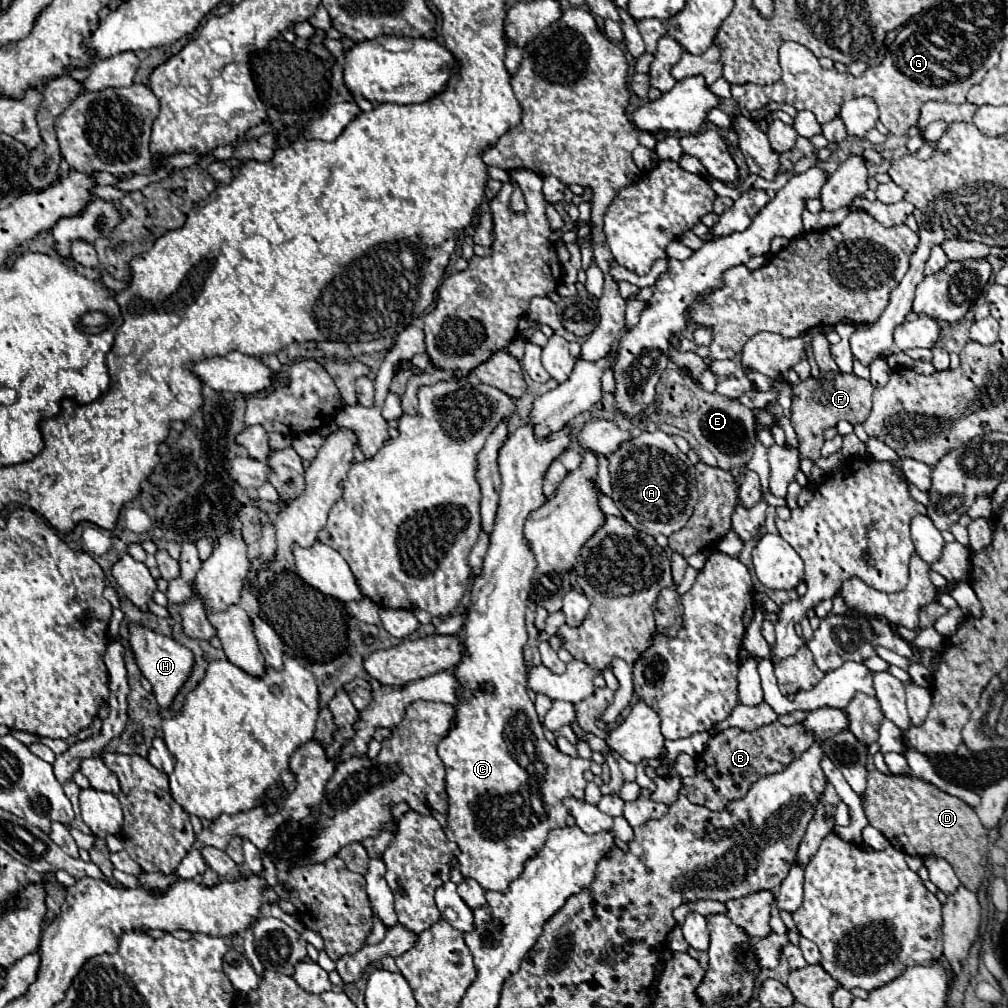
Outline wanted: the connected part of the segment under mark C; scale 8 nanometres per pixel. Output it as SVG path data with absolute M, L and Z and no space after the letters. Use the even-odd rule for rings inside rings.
M525 424L521 428L517 428L505 442L505 446L501 448L499 452L499 460L497 460L497 466L499 466L499 474L501 474L501 496L499 496L499 508L497 508L497 518L495 518L495 526L493 526L493 532L491 532L491 544L489 544L489 550L485 554L485 560L483 560L483 568L481 568L481 574L477 574L473 578L473 586L471 586L471 602L469 602L469 608L465 610L465 624L463 624L463 632L461 632L461 644L463 644L463 656L459 660L459 664L453 668L453 674L455 678L459 680L459 686L457 686L457 696L459 696L459 702L453 706L455 708L455 716L453 716L453 724L449 728L449 732L441 738L441 742L437 744L437 754L439 758L443 760L445 764L445 792L447 792L447 826L443 826L443 832L445 836L457 844L459 848L459 854L451 860L451 866L455 870L459 870L465 878L473 878L477 880L485 890L505 890L505 886L509 886L509 882L513 878L517 878L523 870L523 864L525 860L529 860L531 856L537 854L537 850L541 848L541 844L547 840L549 832L555 830L555 828L565 828L565 820L567 820L567 808L563 806L563 798L567 796L575 796L575 798L583 798L583 790L585 790L585 784L587 780L583 778L583 772L591 766L591 760L583 760L583 758L571 758L571 756L565 756L561 754L553 744L549 744L549 740L545 738L543 734L543 728L539 726L539 718L537 718L537 712L535 712L535 706L533 702L529 700L527 696L527 680L525 680L525 662L523 662L523 648L527 644L527 630L525 630L525 606L527 606L527 598L529 598L529 588L531 588L531 578L533 578L533 570L535 570L535 562L533 562L533 554L529 554L529 548L525 546L525 538L521 534L521 526L525 522L525 518L535 510L539 508L543 502L545 502L545 494L541 490L543 486L543 476L545 476L545 470L549 468L549 464L563 452L563 448L569 444L569 434L571 434L571 428L569 426L563 426L559 432L551 434L549 438L535 438L533 436L533 430ZM485 684L491 684L493 692L487 692L483 690Z

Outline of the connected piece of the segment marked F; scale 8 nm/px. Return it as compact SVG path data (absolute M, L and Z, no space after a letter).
M819 372L817 378L801 380L799 384L791 386L793 392L793 404L791 404L791 426L797 432L799 440L799 454L801 458L817 460L821 456L821 446L825 442L823 430L837 426L839 420L847 420L851 424L865 422L871 412L871 394L873 386L869 380L863 380L859 376L845 374L845 372Z

